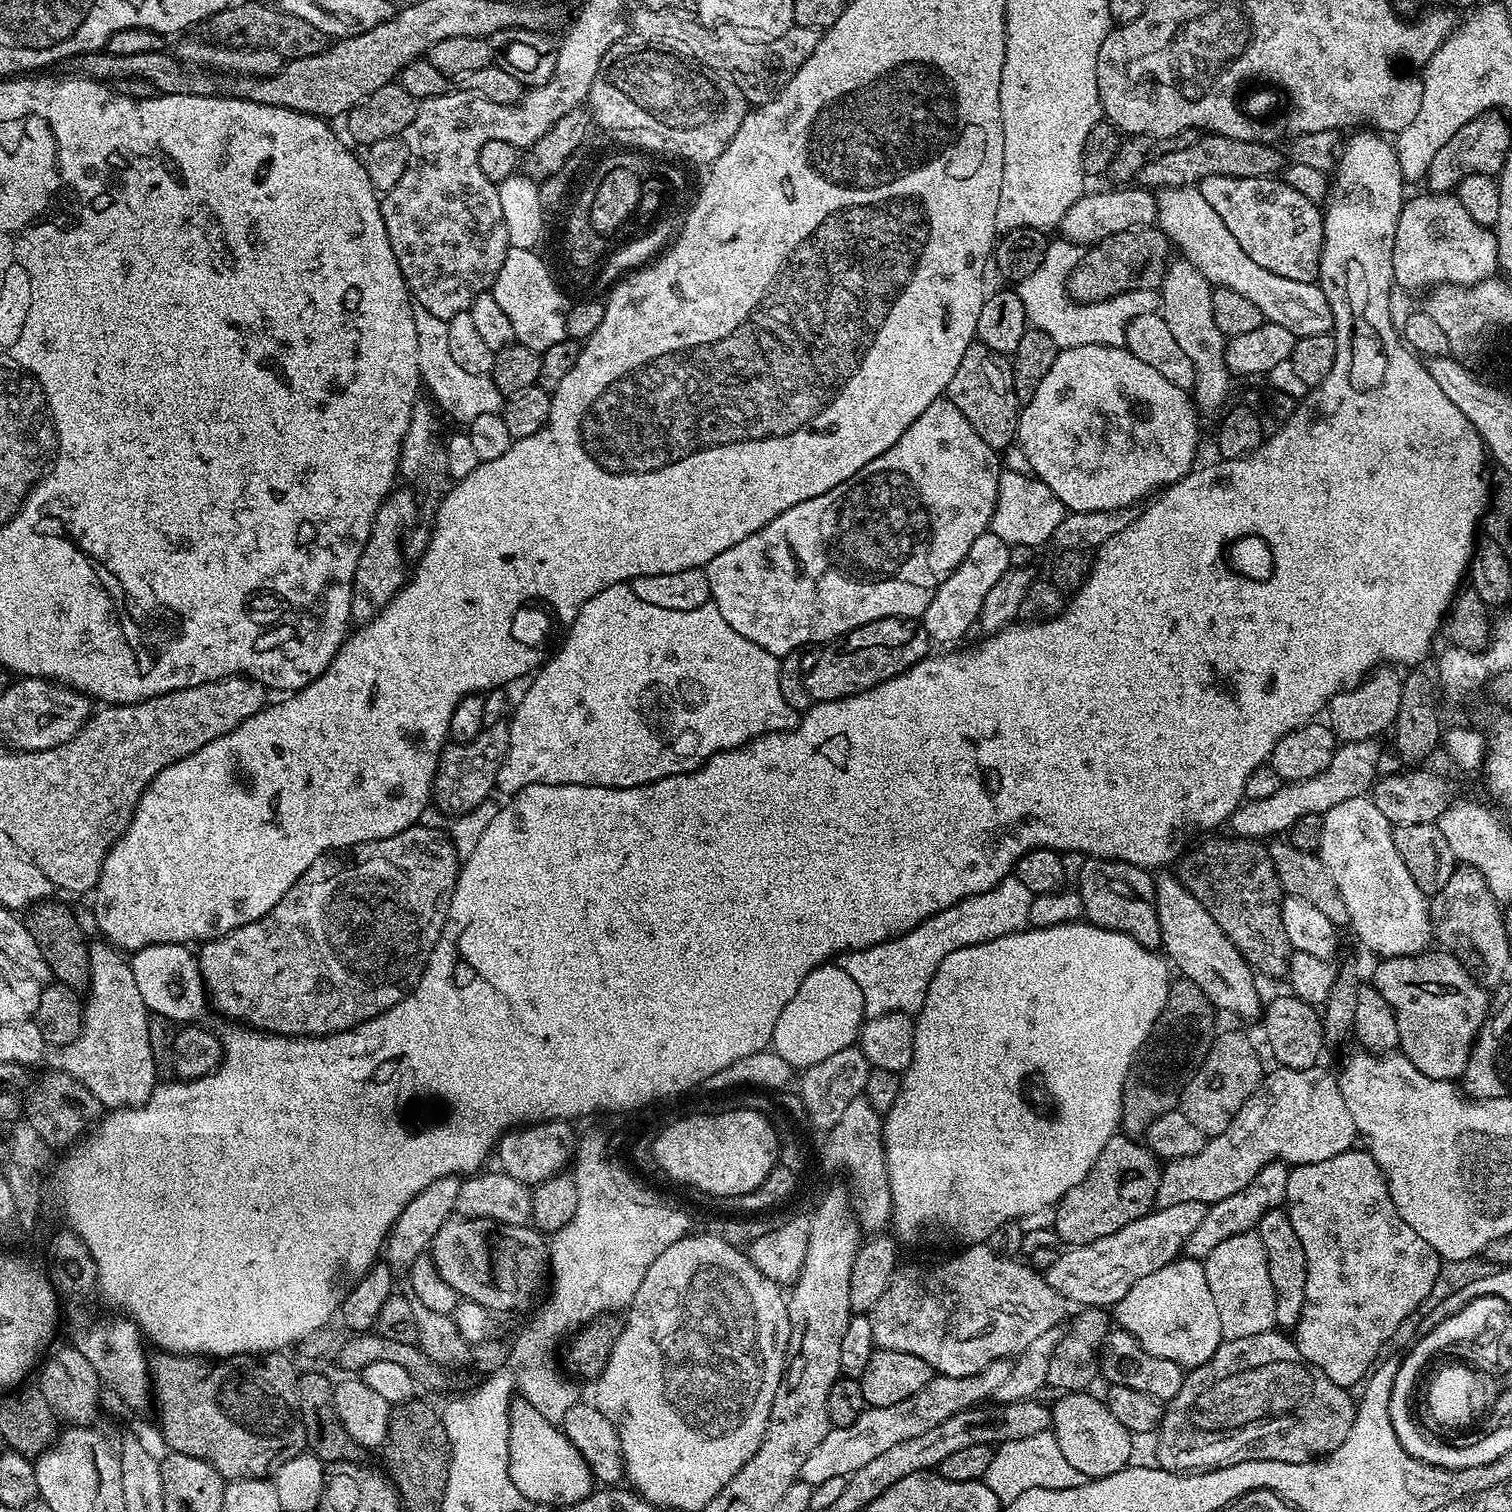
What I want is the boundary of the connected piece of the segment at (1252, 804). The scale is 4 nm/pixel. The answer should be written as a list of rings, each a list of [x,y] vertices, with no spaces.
[[[1366,740],[1353,744],[1341,743],[1332,756],[1330,766],[1322,774],[1306,780],[1281,783],[1278,794],[1272,794],[1270,798],[1244,800],[1226,821],[1227,827],[1232,827],[1231,835],[1259,841],[1264,838],[1260,836],[1276,836],[1279,832],[1280,835],[1286,834],[1294,826],[1294,822],[1298,822],[1298,818],[1306,818],[1306,814],[1323,816],[1331,808],[1338,806],[1338,802],[1347,802],[1349,798],[1365,795],[1378,776],[1376,763],[1380,756],[1372,746]]]

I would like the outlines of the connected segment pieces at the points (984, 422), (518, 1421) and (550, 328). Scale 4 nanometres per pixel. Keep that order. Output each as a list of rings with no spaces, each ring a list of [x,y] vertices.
[[[979,342],[971,344],[966,354],[962,354],[962,362],[958,362],[954,378],[950,378],[946,399],[966,414],[966,422],[978,430],[978,438],[982,438],[986,446],[1004,450],[1017,439],[1016,426],[1020,422],[1022,405],[1015,396],[1012,365],[1005,353],[990,350]]]
[[[528,1405],[519,1406],[511,1411],[509,1434],[509,1474],[519,1493],[523,1494],[532,1506],[536,1504],[571,1506],[592,1495],[594,1477],[588,1469],[588,1463],[581,1458],[563,1431],[555,1423],[544,1420]]]
[[[509,247],[502,270],[498,270],[498,278],[490,289],[494,302],[502,306],[506,318],[510,318],[510,326],[514,326],[515,343],[539,353],[568,339],[566,318],[570,304],[564,301],[564,292],[552,276],[556,277],[553,269],[535,250]]]

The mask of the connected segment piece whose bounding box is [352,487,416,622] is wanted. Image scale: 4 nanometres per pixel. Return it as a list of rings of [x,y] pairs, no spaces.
[[[399,488],[389,492],[382,502],[372,523],[370,538],[362,550],[362,558],[358,560],[358,570],[354,572],[352,583],[353,621],[367,622],[380,615],[380,611],[392,601],[397,590],[403,588],[406,583],[404,548],[400,543],[416,524],[416,496],[404,488]]]

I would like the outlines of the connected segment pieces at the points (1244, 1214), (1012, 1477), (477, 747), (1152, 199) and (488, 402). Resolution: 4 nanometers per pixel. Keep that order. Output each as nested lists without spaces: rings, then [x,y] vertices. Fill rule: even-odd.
[[[1273,1160],[1271,1164],[1262,1166],[1238,1194],[1230,1194],[1230,1198],[1222,1198],[1222,1202],[1207,1205],[1202,1223],[1194,1229],[1194,1234],[1184,1244],[1183,1255],[1193,1260],[1203,1261],[1204,1257],[1218,1246],[1218,1242],[1226,1242],[1243,1232],[1253,1231],[1259,1225],[1262,1214],[1281,1207],[1286,1198],[1286,1182],[1288,1181],[1289,1165],[1283,1160]]]
[[[1046,1431],[1042,1434],[1034,1434],[1034,1438],[999,1445],[993,1451],[992,1461],[982,1479],[985,1484],[990,1486],[990,1490],[994,1490],[994,1494],[999,1496],[1001,1501],[1007,1502],[1018,1498],[1018,1494],[1030,1490],[1032,1487],[1042,1488],[1046,1484],[1050,1490],[1070,1490],[1082,1486],[1086,1478],[1081,1472],[1074,1470],[1074,1466],[1070,1466],[1070,1462],[1066,1462],[1066,1457],[1063,1456],[1062,1449],[1058,1447],[1055,1436],[1051,1431]],[[1031,1468],[1032,1480],[1024,1480]]]
[[[503,722],[485,728],[478,738],[474,738],[474,742],[455,745],[451,749],[452,760],[441,759],[436,768],[434,804],[444,812],[452,812],[448,814],[463,814],[472,812],[483,800],[489,799],[496,788],[498,770],[508,753],[509,742],[508,724]]]
[[[1112,186],[1109,189],[1109,192],[1085,191],[1060,219],[1059,235],[1073,244],[1091,246],[1110,234],[1156,224],[1156,197],[1149,189],[1143,186]]]
[[[415,305],[412,309],[414,326],[418,335],[418,364],[420,379],[425,387],[430,388],[433,401],[441,408],[450,410],[451,414],[464,424],[482,414],[500,412],[504,397],[494,385],[490,374],[467,373],[451,355],[448,321],[437,318],[425,307]]]

